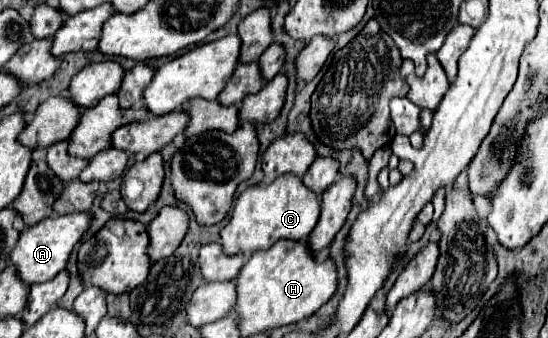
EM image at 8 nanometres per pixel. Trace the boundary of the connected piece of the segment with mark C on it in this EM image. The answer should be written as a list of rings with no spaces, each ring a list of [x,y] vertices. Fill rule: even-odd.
[[[285,174],[271,184],[257,184],[247,188],[233,210],[229,224],[221,230],[221,246],[227,256],[251,254],[257,250],[271,248],[277,240],[307,240],[319,220],[319,198],[307,194],[303,182]]]

